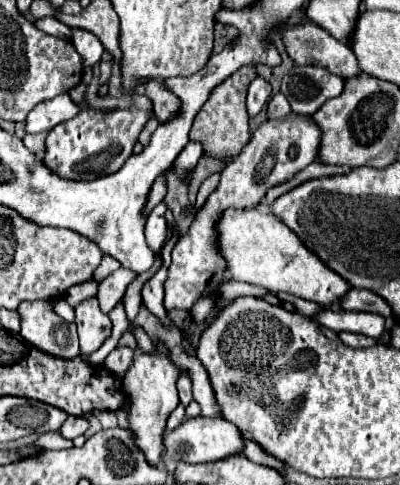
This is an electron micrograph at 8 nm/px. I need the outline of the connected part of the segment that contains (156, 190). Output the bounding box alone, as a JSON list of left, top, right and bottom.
[144,174,166,216]

